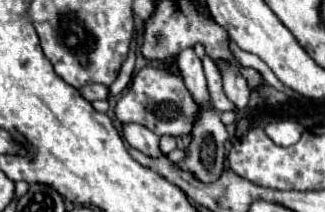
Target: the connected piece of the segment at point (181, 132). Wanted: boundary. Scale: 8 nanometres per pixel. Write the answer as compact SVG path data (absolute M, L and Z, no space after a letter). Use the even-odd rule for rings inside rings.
M144 66L132 78L128 92L118 100L114 112L116 112L116 118L120 122L136 122L136 124L146 126L154 134L170 134L170 136L178 138L178 136L190 136L192 134L194 122L198 118L198 102L194 102L194 96L188 92L180 72ZM152 104L156 104L156 108L150 114Z

